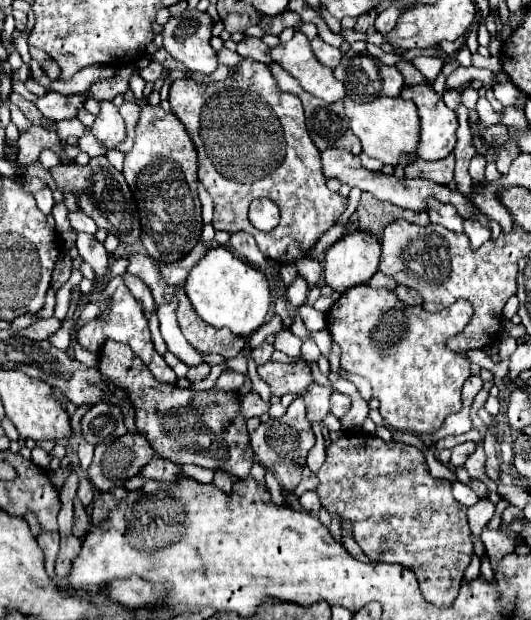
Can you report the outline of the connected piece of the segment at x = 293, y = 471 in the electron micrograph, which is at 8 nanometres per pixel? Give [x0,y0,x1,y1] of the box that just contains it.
[249,397,315,493]

